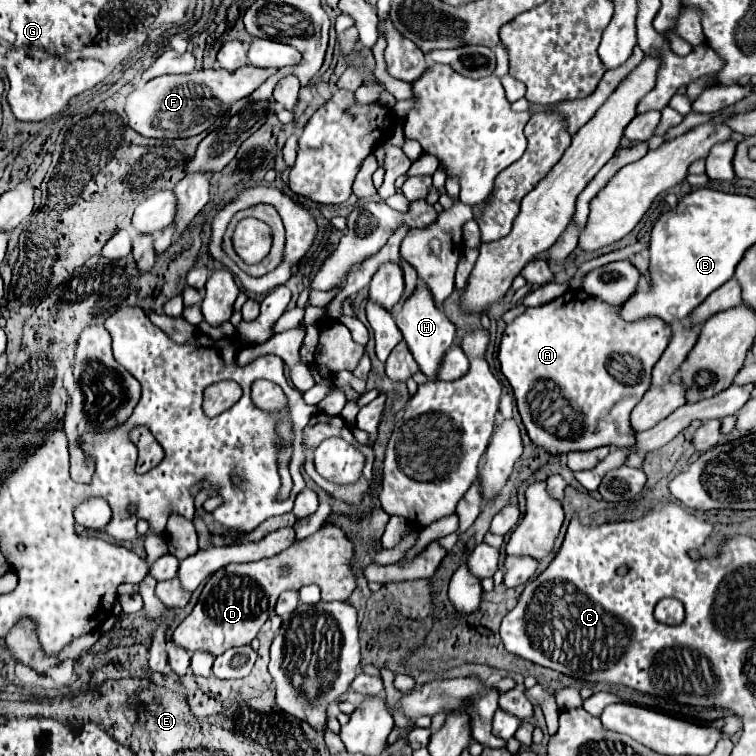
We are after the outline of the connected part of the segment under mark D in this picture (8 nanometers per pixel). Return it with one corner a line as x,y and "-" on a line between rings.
321,526
315,534
295,540
287,550
271,558
229,564
213,574
205,584
199,602
173,632
173,642
185,648
187,652
207,650
213,656
223,654
229,648
251,644
259,628
269,618
269,610
275,608
275,602
283,590
299,590
307,584
317,584
321,588
321,600
347,600
357,588
357,576
353,572
355,550
353,542
345,538
337,526

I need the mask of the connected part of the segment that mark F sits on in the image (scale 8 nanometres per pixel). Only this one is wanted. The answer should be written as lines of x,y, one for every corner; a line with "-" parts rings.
247,64
233,74
227,70
195,70
177,76
173,74
157,76
127,96
125,102
127,124
145,138
197,136
205,132
217,118
221,118
231,108
233,102
249,96
275,72
277,72
275,68
255,68

